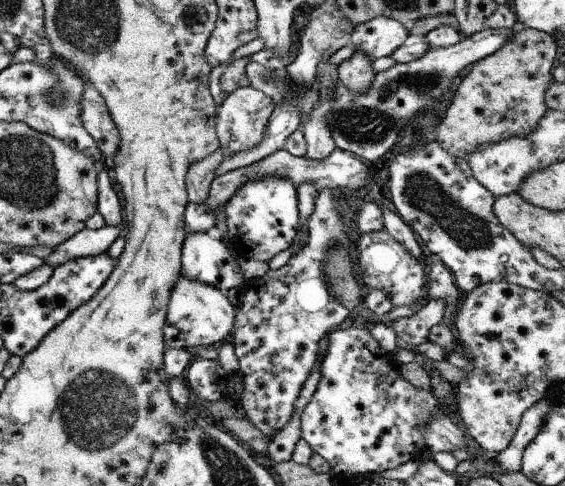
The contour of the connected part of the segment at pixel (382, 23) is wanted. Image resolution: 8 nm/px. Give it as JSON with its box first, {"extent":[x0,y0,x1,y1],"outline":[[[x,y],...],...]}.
{"extent":[349,16,409,60],"outline":[[[380,16],[369,22],[358,24],[351,34],[349,46],[353,50],[367,54],[369,60],[377,60],[381,56],[390,56],[409,36],[409,29],[404,24]]]}

